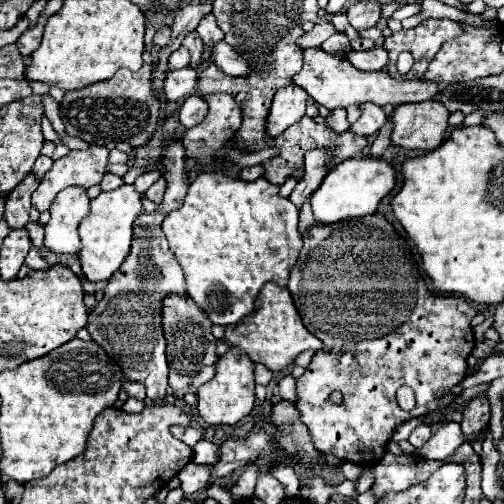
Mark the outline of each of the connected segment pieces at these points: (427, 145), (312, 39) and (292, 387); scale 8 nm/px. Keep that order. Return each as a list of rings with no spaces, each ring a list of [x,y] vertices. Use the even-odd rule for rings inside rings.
[[[436,101],[394,107],[394,113],[390,115],[394,125],[390,139],[404,149],[432,151],[444,141],[448,115],[448,109]]]
[[[324,21],[324,23],[318,23],[310,33],[304,33],[304,37],[298,41],[298,45],[302,49],[308,49],[308,47],[320,47],[330,35],[336,33],[336,27],[330,23],[330,21]]]
[[[292,373],[286,375],[286,377],[278,383],[278,387],[280,387],[280,397],[282,397],[282,399],[296,403],[296,377],[294,377]]]

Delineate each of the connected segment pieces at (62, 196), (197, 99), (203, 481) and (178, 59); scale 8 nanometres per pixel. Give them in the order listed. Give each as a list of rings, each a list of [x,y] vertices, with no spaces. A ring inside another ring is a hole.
[[[68,187],[56,195],[50,207],[50,221],[46,223],[46,237],[44,245],[54,253],[78,253],[80,251],[80,237],[78,237],[78,223],[88,215],[88,193],[84,187]]]
[[[190,95],[182,101],[180,111],[178,111],[178,119],[188,129],[188,127],[198,125],[206,117],[206,113],[208,113],[206,99],[200,97],[200,95]]]
[[[188,463],[188,467],[184,467],[180,471],[178,479],[182,481],[182,489],[186,489],[186,495],[194,495],[194,493],[202,491],[208,485],[210,471],[204,465]]]
[[[180,47],[180,49],[176,49],[176,51],[170,55],[170,59],[168,59],[168,71],[176,71],[176,69],[180,69],[180,67],[188,67],[188,63],[190,63],[188,49]]]

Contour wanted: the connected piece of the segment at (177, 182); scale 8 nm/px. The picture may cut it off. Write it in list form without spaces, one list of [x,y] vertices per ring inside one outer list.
[[[170,139],[164,145],[162,169],[168,181],[162,203],[152,213],[142,213],[136,217],[132,231],[132,247],[122,263],[122,267],[106,281],[104,297],[96,303],[88,317],[88,333],[94,343],[98,343],[124,371],[124,377],[146,385],[146,395],[152,401],[164,399],[168,389],[168,361],[166,361],[166,339],[162,329],[162,303],[168,295],[186,295],[184,273],[168,249],[166,237],[160,229],[162,219],[168,211],[174,211],[182,205],[186,189],[190,185],[184,171],[184,149],[180,141]]]

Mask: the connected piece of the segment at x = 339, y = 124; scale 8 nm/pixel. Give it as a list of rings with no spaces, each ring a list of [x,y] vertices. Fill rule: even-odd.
[[[334,109],[334,111],[330,113],[330,117],[326,117],[326,125],[328,125],[330,129],[334,129],[336,133],[346,131],[346,129],[350,127],[350,123],[348,123],[348,119],[346,119],[346,109]]]

